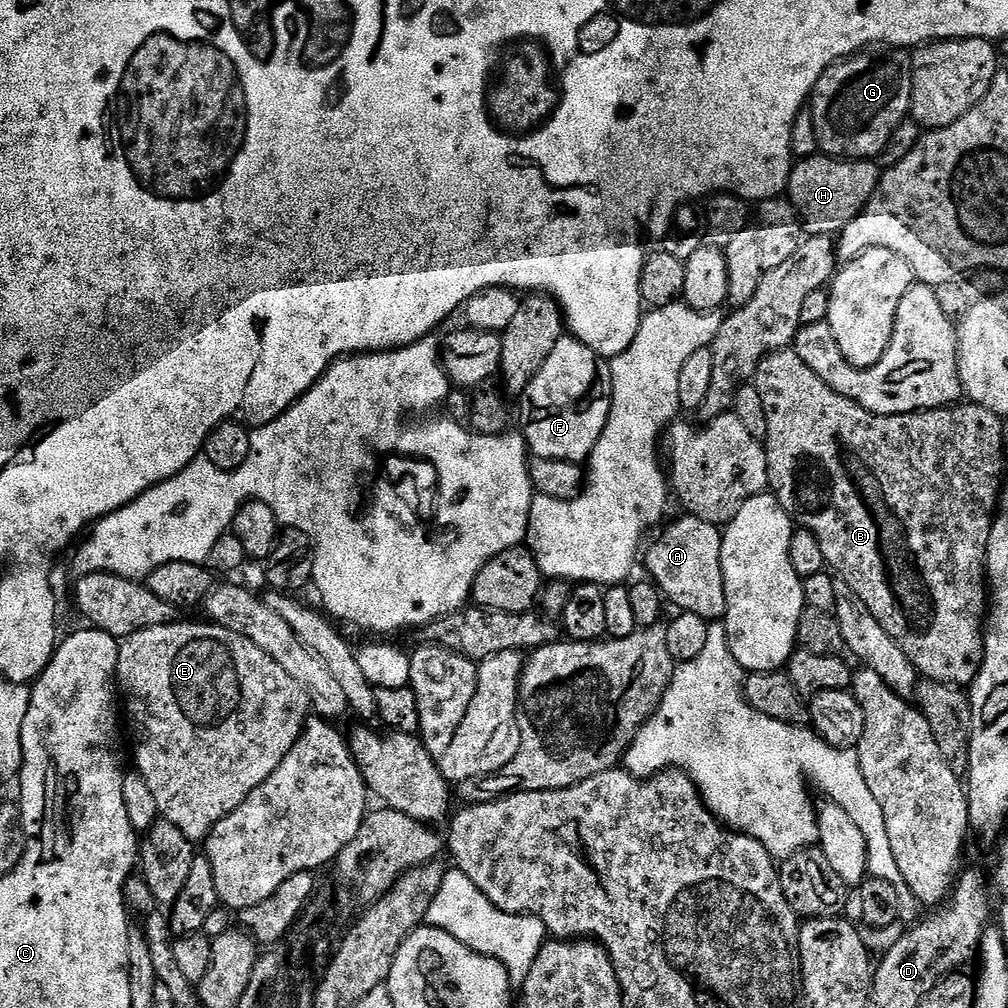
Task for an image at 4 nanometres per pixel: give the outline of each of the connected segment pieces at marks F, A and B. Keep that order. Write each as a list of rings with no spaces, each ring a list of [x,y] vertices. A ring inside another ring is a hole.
[[[566,334],[554,346],[554,354],[546,358],[542,370],[532,379],[532,421],[526,431],[526,443],[533,457],[558,458],[576,463],[589,459],[594,446],[606,430],[606,422],[612,413],[612,370],[607,359],[602,358],[592,345],[571,334]]]
[[[684,514],[653,542],[648,552],[651,579],[661,593],[667,599],[669,596],[677,604],[677,609],[693,612],[709,622],[723,621],[728,615],[728,584],[722,570],[723,541],[717,525]]]
[[[789,346],[781,352],[771,352],[758,369],[758,387],[766,409],[768,428],[768,459],[774,484],[780,487],[778,499],[785,508],[796,507],[799,523],[816,535],[824,551],[829,569],[844,575],[847,587],[882,622],[882,626],[895,636],[904,648],[904,653],[916,664],[917,673],[924,672],[931,681],[943,684],[971,685],[984,665],[986,645],[986,613],[990,608],[990,581],[988,579],[988,539],[992,525],[1001,507],[1000,491],[1004,488],[1004,424],[1001,413],[992,412],[980,404],[957,402],[943,408],[929,408],[923,412],[907,412],[901,416],[877,416],[864,408],[857,400],[835,392],[831,385],[812,369],[795,347]]]

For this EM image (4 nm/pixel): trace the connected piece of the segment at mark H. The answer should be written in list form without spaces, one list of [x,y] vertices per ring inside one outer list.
[[[827,154],[797,159],[786,192],[805,229],[818,236],[843,233],[845,226],[863,212],[880,185],[882,168],[877,164],[868,158],[837,158]]]

